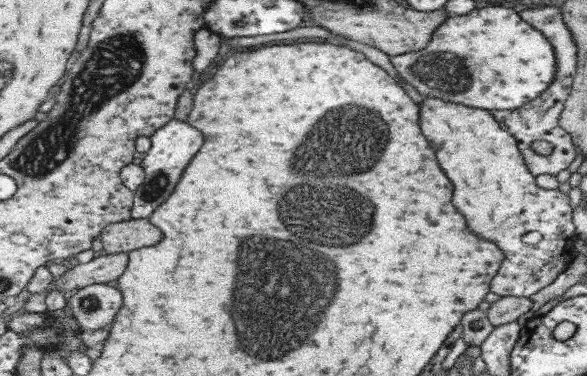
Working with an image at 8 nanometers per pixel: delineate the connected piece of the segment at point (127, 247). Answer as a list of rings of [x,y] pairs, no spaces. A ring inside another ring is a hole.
[[[149,218],[122,221],[108,225],[100,239],[107,254],[130,253],[139,247],[157,245],[163,239],[163,231],[157,229]]]

